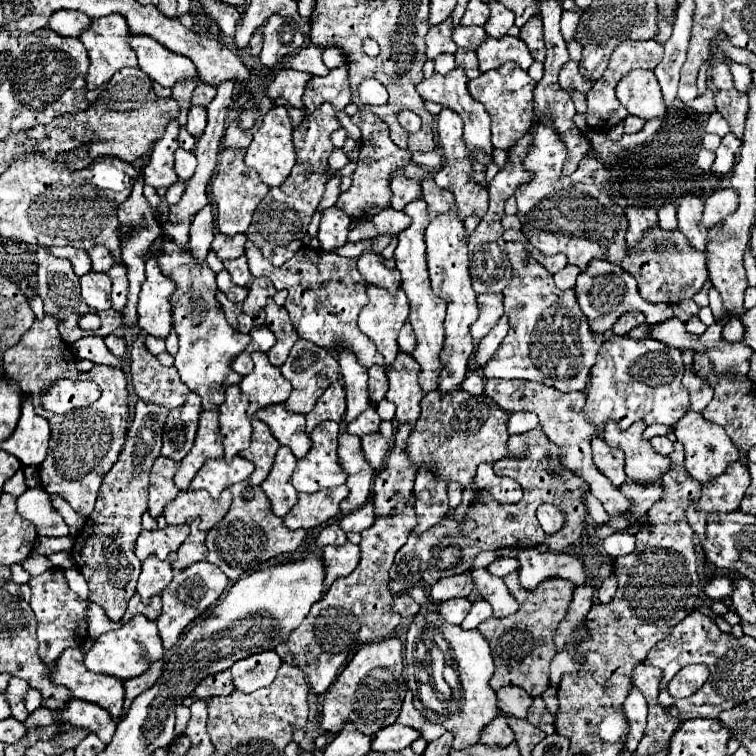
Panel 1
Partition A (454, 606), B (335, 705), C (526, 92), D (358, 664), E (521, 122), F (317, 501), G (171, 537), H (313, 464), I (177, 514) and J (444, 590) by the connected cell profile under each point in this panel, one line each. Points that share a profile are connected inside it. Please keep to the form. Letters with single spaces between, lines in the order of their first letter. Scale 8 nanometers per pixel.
A
B D
C E
F
G
H
I
J

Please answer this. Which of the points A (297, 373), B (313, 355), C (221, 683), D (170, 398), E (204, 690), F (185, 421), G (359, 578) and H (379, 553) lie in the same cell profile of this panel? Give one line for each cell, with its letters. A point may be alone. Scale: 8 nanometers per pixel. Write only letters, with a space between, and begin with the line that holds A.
A B
C E
D
F
G H

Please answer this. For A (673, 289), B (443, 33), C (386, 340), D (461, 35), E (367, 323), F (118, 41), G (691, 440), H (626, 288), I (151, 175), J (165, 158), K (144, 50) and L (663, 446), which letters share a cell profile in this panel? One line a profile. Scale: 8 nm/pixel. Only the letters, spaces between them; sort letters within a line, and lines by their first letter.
A
B
C E
D
F
G
H
I J
K
L

